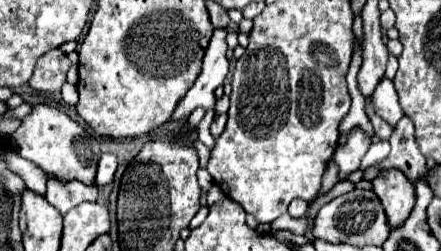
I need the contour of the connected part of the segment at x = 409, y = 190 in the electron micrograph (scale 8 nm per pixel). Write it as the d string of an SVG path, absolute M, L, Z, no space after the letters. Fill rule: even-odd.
M387 170L373 180L373 192L385 208L387 226L391 230L403 226L415 204L415 186L411 180L399 170Z

